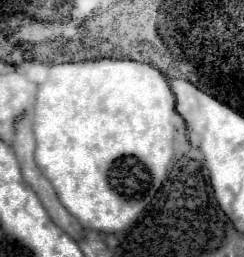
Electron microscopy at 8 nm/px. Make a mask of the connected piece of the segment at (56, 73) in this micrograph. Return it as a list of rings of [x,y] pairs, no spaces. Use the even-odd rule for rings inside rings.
[[[96,59],[96,61],[74,61],[74,63],[50,65],[48,67],[48,79],[38,87],[38,93],[36,93],[34,123],[32,123],[34,125],[34,139],[36,139],[34,157],[36,157],[40,171],[54,185],[60,203],[80,221],[80,225],[84,229],[92,229],[98,233],[118,233],[118,231],[130,229],[138,223],[146,205],[152,201],[152,197],[158,193],[158,189],[162,187],[162,183],[168,177],[170,161],[174,155],[174,135],[176,135],[174,119],[180,119],[180,115],[174,109],[174,93],[168,87],[166,75],[148,63],[128,61],[128,59]]]

